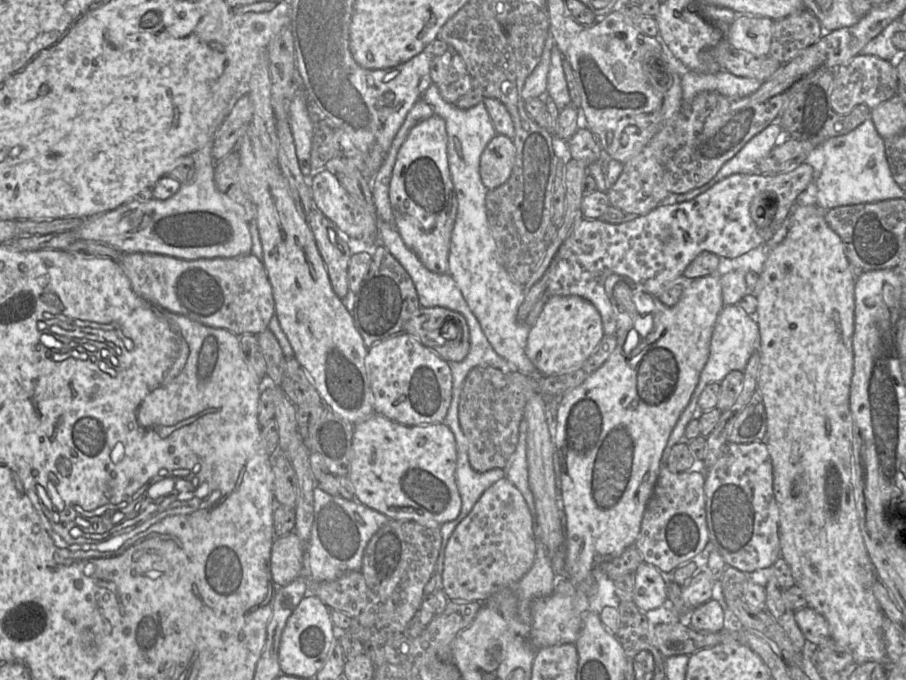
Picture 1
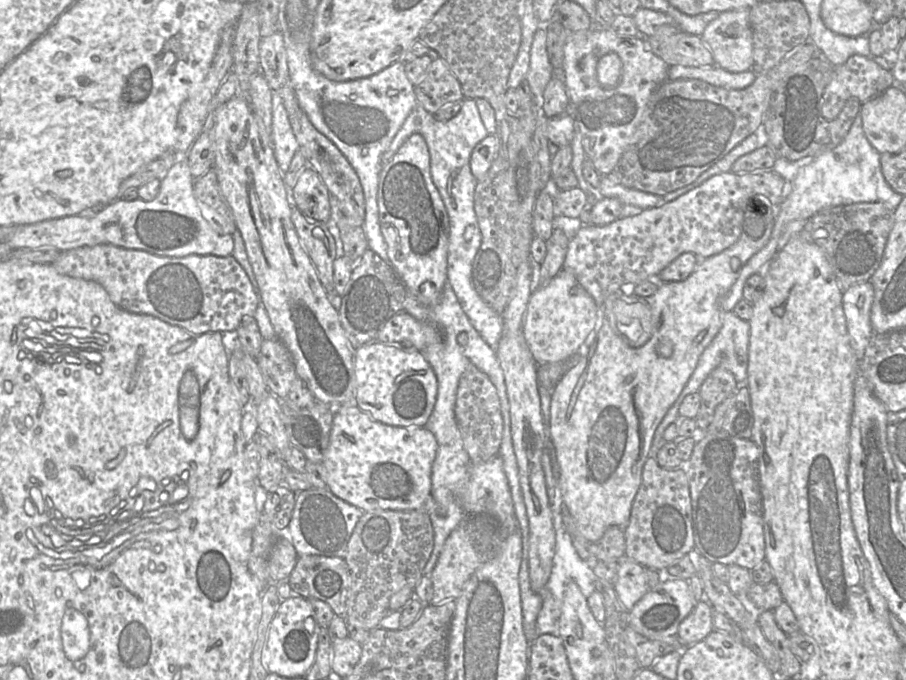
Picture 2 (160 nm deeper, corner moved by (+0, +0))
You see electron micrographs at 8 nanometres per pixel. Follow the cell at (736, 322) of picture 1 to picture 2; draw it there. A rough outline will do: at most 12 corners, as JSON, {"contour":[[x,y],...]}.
{"contour":[[723,311],[721,327],[699,358],[677,400],[658,425],[649,458],[679,419],[686,396],[721,366],[745,384],[750,325]]}

